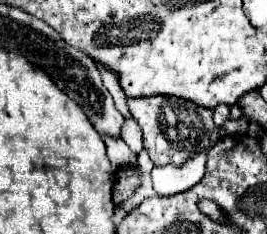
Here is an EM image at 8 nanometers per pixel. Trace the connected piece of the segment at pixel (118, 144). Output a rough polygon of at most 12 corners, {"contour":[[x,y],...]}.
{"contour":[[103,137],[115,169],[133,167],[137,155],[123,141]]}

